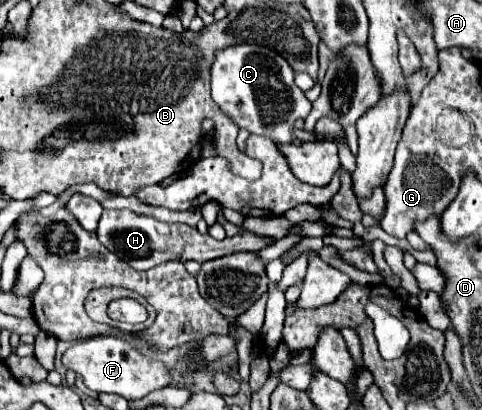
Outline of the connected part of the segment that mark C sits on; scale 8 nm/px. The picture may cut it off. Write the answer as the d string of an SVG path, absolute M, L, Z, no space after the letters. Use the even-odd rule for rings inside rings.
M249 43L231 45L215 53L211 65L211 95L241 129L279 143L289 143L293 139L293 123L305 119L311 111L311 101L293 83L293 71L287 61L267 47Z

